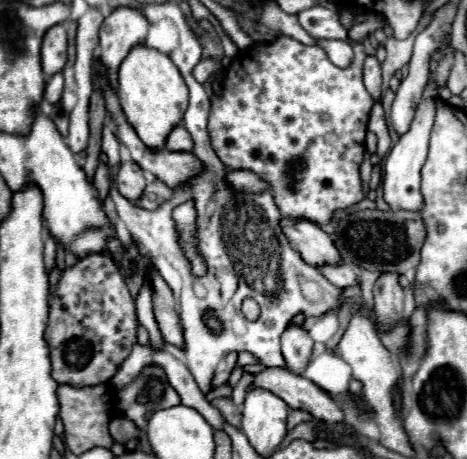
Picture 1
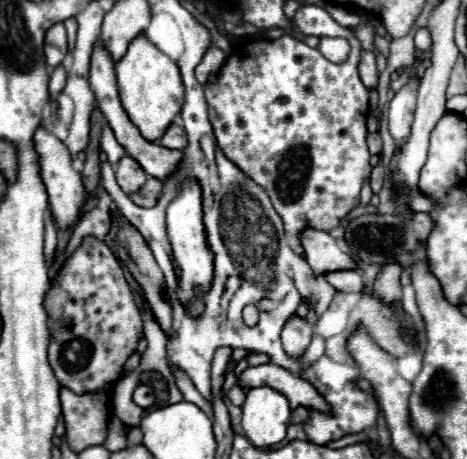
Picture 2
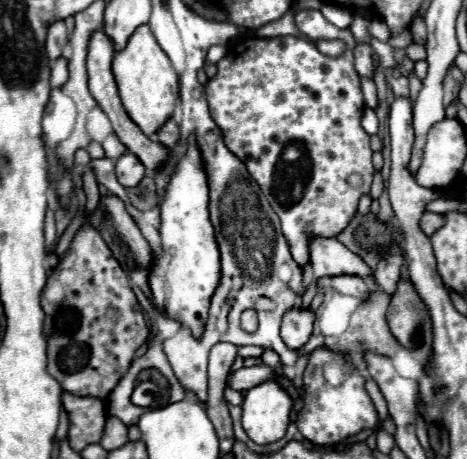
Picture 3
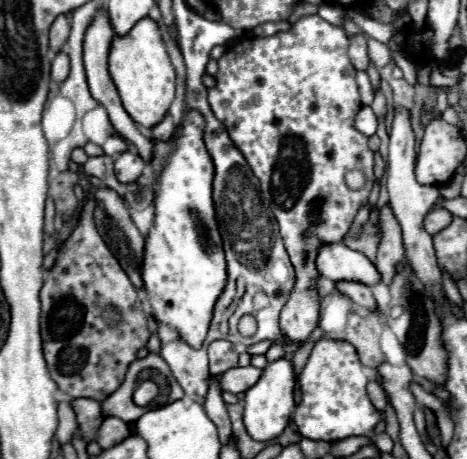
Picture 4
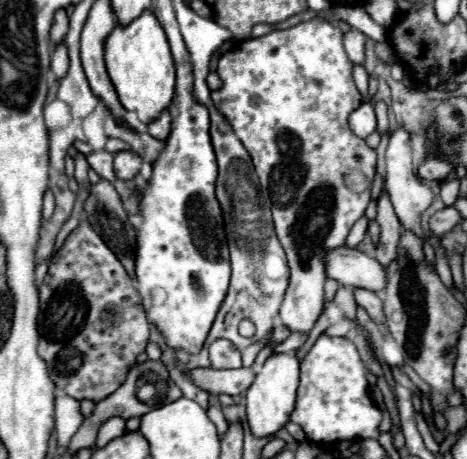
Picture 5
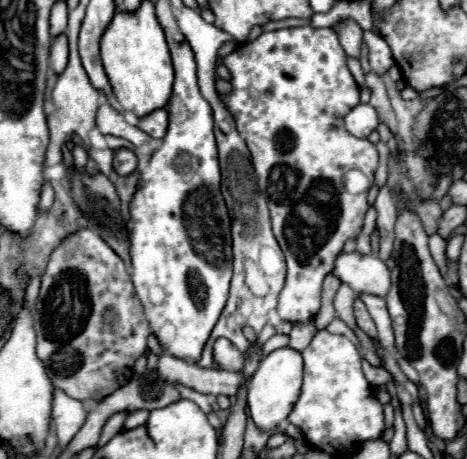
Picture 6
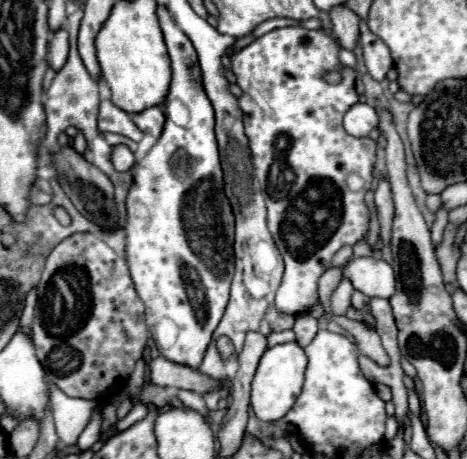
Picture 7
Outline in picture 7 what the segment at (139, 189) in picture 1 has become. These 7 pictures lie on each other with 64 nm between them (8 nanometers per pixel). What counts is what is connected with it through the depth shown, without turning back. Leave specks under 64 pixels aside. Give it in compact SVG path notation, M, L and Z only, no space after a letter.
M118 144L112 148L112 164L116 170L124 172L124 170L130 170L134 166L134 154L130 152L128 146L124 144Z

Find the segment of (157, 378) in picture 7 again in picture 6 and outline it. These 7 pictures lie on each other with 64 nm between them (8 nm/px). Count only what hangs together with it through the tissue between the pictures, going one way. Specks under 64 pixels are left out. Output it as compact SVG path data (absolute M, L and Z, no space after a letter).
M160 354L156 374L170 384L182 384L202 394L226 394L234 396L238 386L244 382L240 372L226 372L226 370L208 370L200 368L194 362L186 362L180 358L174 358L170 354Z

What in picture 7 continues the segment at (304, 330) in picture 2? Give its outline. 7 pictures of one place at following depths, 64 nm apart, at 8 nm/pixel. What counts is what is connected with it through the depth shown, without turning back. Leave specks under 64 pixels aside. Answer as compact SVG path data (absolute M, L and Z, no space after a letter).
M286 26L286 28L276 28L268 34L264 34L262 38L256 38L252 44L248 44L246 48L242 48L238 54L232 56L232 72L236 76L238 86L242 88L242 96L238 98L240 108L244 112L244 128L246 128L246 136L250 140L250 150L252 150L252 162L254 162L254 170L256 170L256 178L260 180L260 188L262 194L266 198L266 208L268 208L268 230L284 258L284 278L282 284L276 292L276 310L286 312L286 314L304 314L316 300L318 300L318 278L322 276L324 270L330 268L332 256L342 248L342 246L354 246L356 242L364 240L368 234L368 208L365 204L365 195L371 189L374 179L374 160L376 160L376 142L372 138L356 138L350 136L344 126L342 126L342 118L344 114L358 102L358 94L354 90L354 78L356 78L356 70L354 68L344 68L342 70L342 82L340 84L328 84L324 82L322 74L326 70L336 70L340 66L338 60L338 46L334 42L332 36L328 36L322 30L306 30L302 26Z

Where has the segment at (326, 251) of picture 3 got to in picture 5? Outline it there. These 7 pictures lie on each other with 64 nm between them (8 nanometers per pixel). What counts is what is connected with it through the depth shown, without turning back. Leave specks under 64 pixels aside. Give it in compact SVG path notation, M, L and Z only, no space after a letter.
M346 246L328 254L326 274L346 288L368 288L372 292L380 292L388 284L386 270L374 256Z

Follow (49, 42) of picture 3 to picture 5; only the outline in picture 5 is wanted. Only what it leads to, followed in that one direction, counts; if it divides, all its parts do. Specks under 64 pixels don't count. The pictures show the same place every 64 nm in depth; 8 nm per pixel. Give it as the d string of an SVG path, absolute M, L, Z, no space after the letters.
M62 8L62 10L56 10L56 14L54 14L54 22L52 22L52 28L50 28L50 38L52 38L52 42L54 42L54 44L62 42L64 36L66 36L66 32L68 32L68 14L66 14L66 10Z

